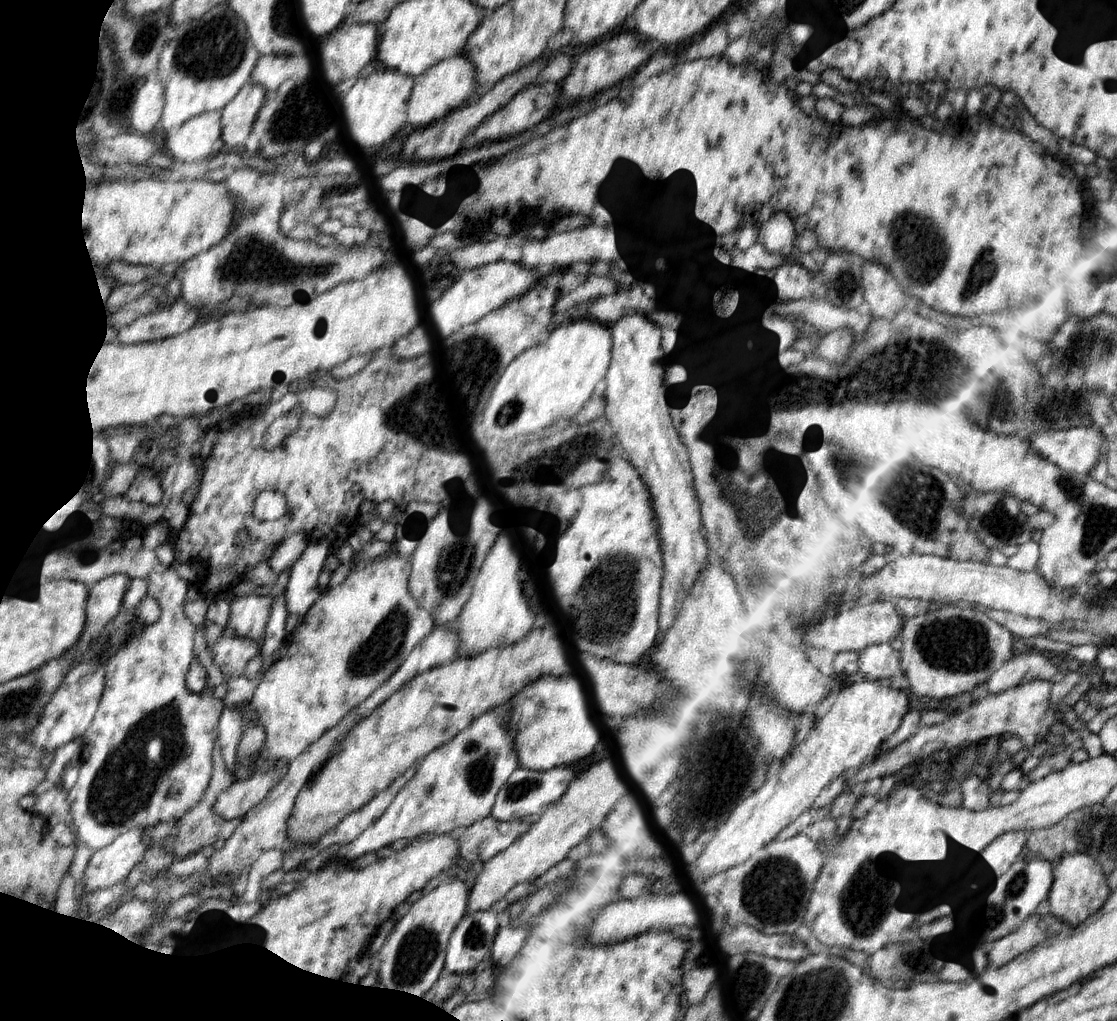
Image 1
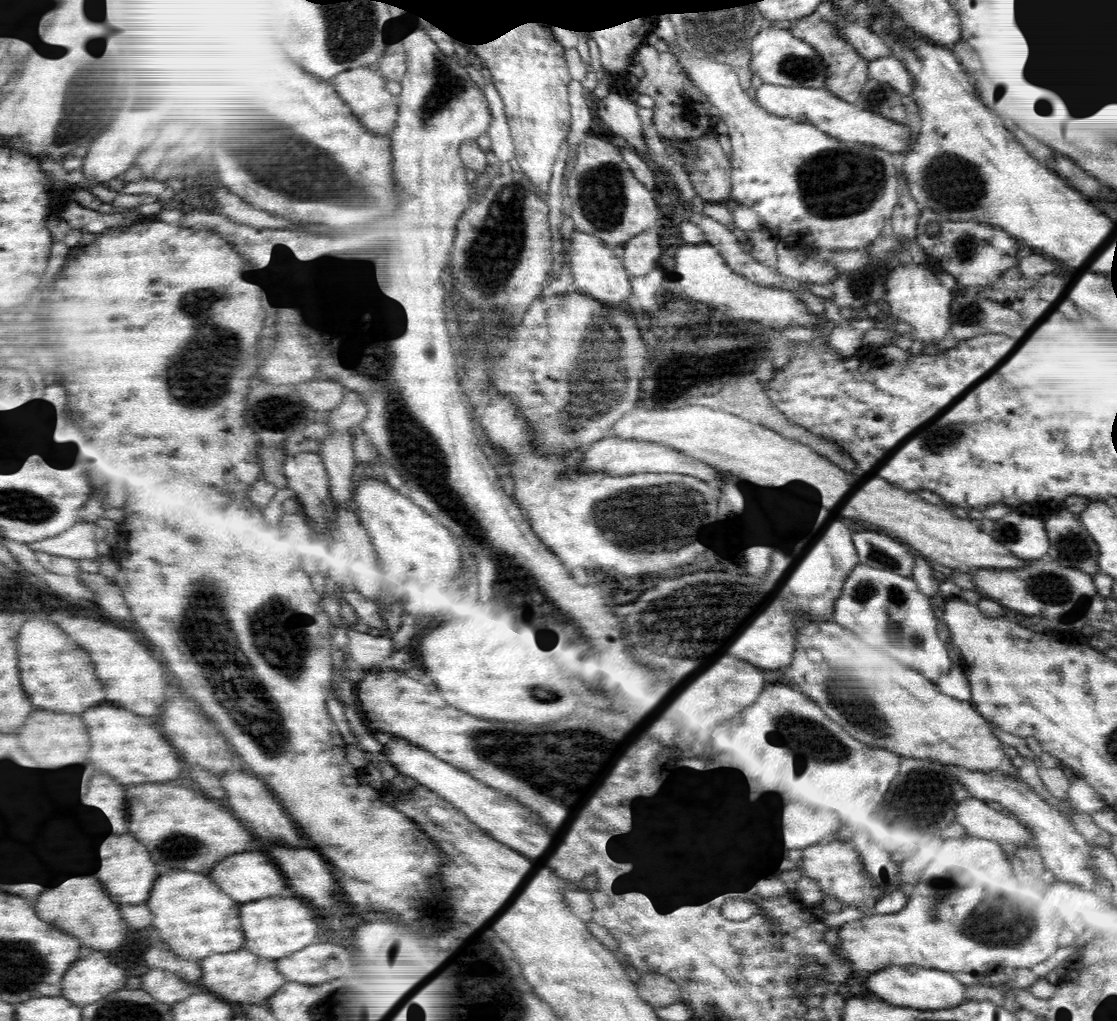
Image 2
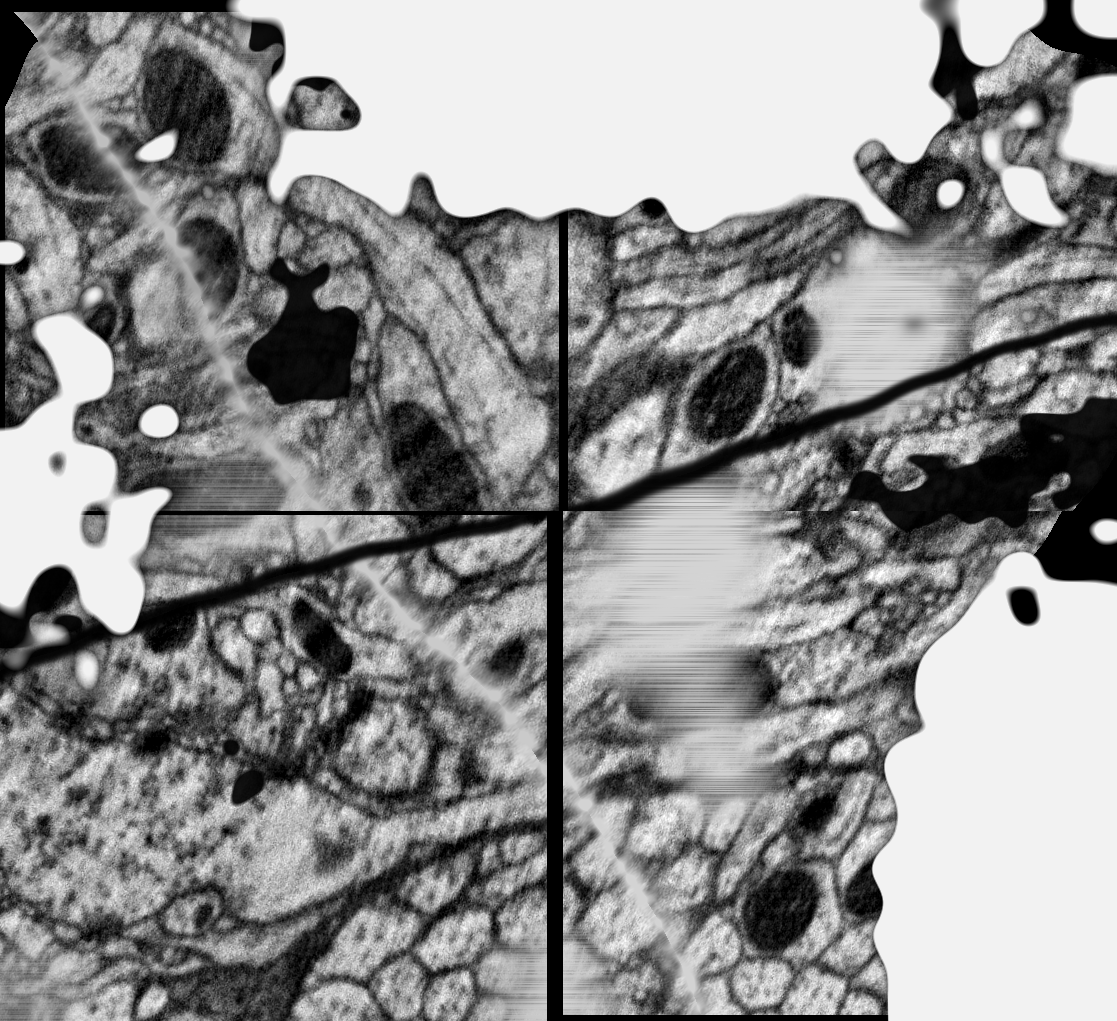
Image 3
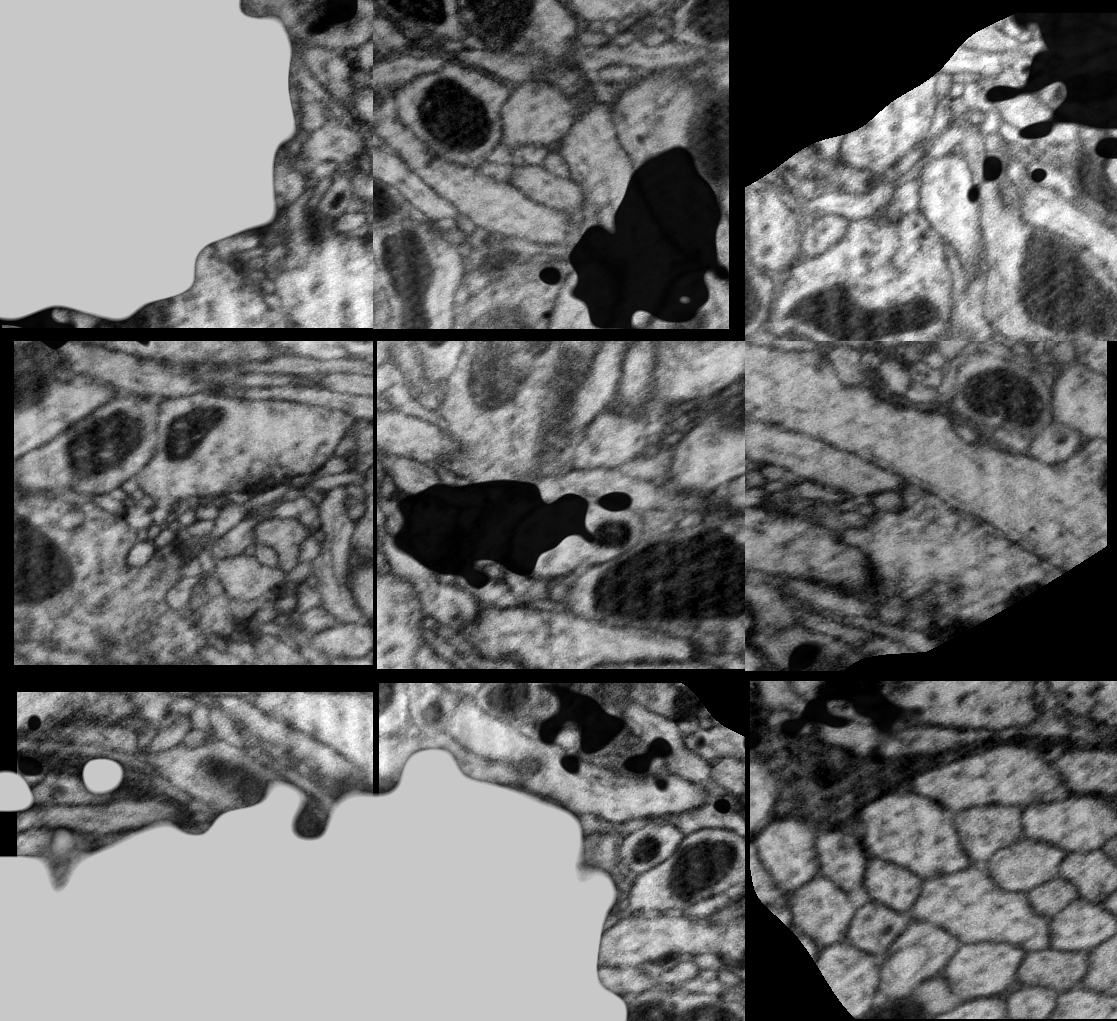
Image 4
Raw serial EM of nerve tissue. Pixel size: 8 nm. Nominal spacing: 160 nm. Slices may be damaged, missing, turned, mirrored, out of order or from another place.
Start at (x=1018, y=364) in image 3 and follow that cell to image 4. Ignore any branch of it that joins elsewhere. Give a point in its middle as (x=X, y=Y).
(x=358, y=640)

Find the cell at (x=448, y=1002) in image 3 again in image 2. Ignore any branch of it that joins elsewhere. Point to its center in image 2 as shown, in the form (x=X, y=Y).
(x=58, y=739)

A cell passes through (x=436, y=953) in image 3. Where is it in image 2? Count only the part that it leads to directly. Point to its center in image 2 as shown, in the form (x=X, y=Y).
(x=122, y=745)

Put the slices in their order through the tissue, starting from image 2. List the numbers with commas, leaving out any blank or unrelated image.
2, 1, 4, 3

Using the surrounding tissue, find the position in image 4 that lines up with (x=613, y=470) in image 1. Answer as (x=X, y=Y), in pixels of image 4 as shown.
(x=603, y=422)

